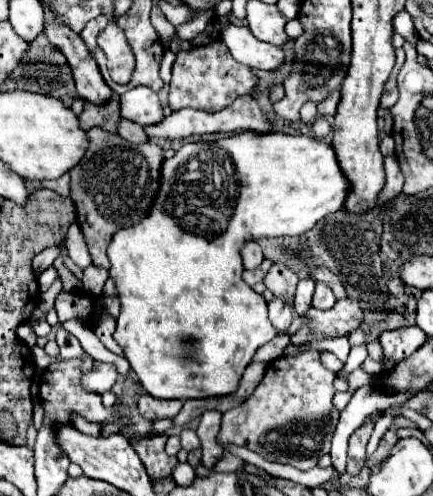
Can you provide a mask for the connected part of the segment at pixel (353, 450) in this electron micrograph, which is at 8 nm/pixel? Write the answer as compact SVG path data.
M372 423L358 427L352 437L350 437L350 447L348 447L348 473L358 475L360 469L366 463L366 443L372 433Z

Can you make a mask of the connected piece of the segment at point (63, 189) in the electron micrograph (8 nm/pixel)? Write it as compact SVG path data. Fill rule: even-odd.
M68 173L64 177L56 179L56 181L42 181L42 185L48 187L48 189L52 189L52 191L56 191L62 197L70 195L70 177L68 177Z

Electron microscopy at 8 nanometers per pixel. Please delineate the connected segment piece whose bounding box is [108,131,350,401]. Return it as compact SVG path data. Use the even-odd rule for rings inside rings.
M244 131L244 133L232 135L232 137L220 139L216 143L204 143L204 141L198 141L198 145L188 143L172 159L166 159L164 165L162 165L160 193L158 193L158 197L152 205L152 211L138 225L128 227L128 229L120 229L118 233L114 233L112 245L108 247L108 257L110 257L110 263L112 263L110 277L118 285L118 297L120 297L120 303L122 303L122 311L120 311L120 317L118 317L114 339L124 349L124 355L126 355L130 367L134 369L138 381L146 389L146 393L156 397L156 399L180 399L180 401L206 399L206 397L224 397L224 395L234 393L238 389L242 373L248 367L248 363L252 361L256 349L278 335L278 331L274 329L274 325L268 319L268 307L266 307L264 297L258 295L250 285L246 285L242 281L242 271L244 271L242 261L240 261L242 245L248 239L302 235L302 233L310 231L328 213L336 213L338 209L342 209L348 193L350 193L350 183L348 183L346 175L342 173L342 169L338 165L334 147L328 145L328 143L318 141L316 137L306 137L306 135L286 135L286 133L260 135L260 133ZM216 165L220 169L218 171L218 187L214 183Z

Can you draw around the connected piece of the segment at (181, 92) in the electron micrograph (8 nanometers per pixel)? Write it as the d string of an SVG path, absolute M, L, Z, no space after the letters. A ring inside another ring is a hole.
M214 41L204 47L194 47L190 51L180 51L172 67L170 81L170 107L172 111L190 107L190 109L208 109L216 111L228 107L236 97L246 95L254 89L258 77L244 65L240 65L222 41Z

